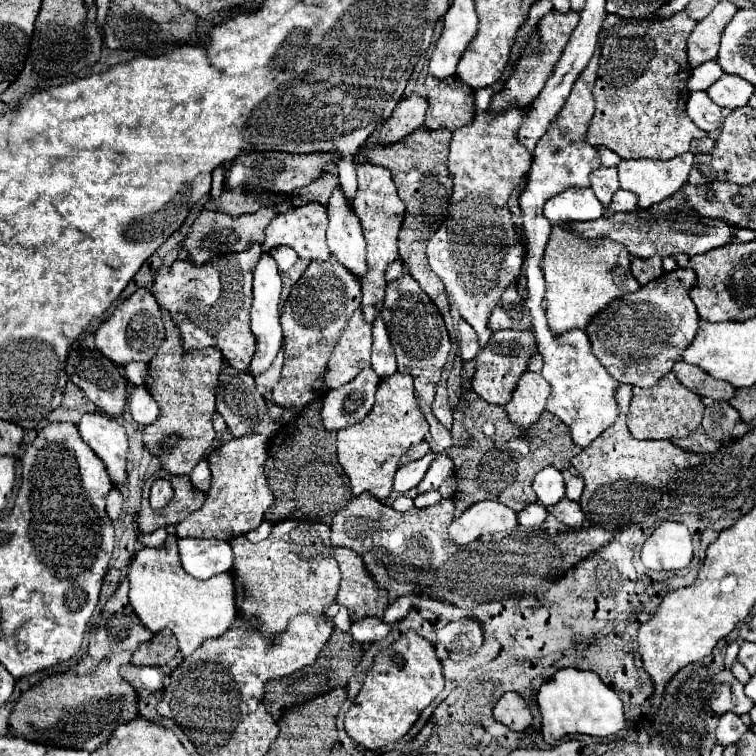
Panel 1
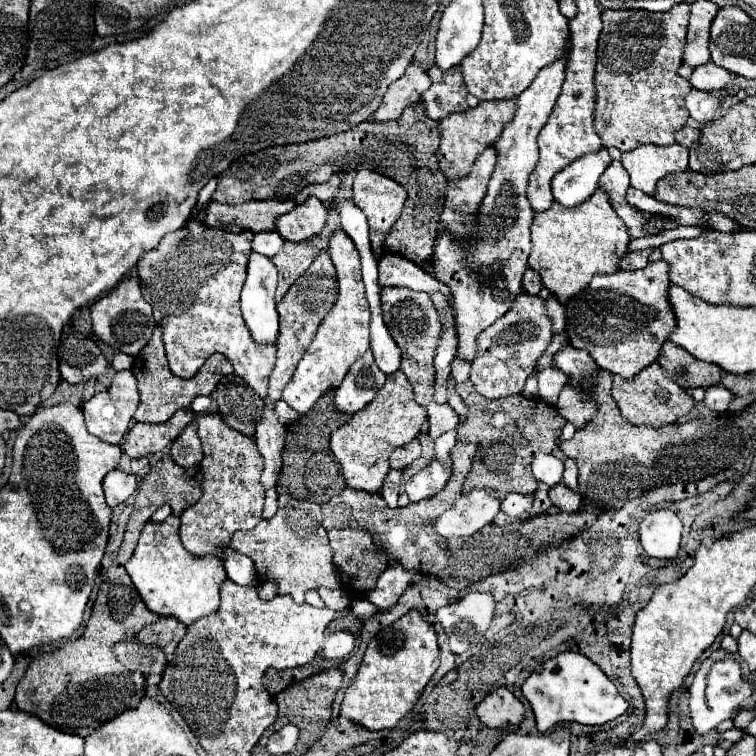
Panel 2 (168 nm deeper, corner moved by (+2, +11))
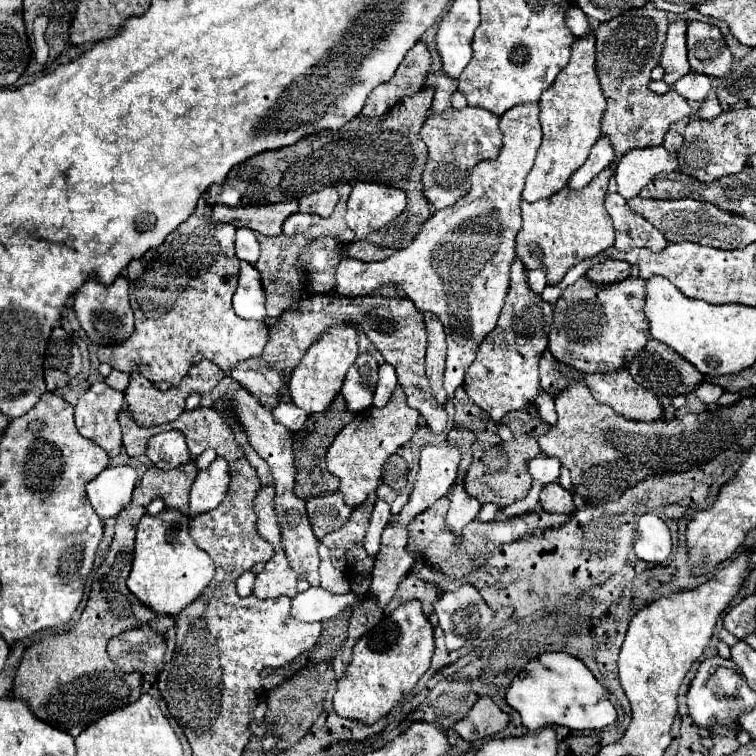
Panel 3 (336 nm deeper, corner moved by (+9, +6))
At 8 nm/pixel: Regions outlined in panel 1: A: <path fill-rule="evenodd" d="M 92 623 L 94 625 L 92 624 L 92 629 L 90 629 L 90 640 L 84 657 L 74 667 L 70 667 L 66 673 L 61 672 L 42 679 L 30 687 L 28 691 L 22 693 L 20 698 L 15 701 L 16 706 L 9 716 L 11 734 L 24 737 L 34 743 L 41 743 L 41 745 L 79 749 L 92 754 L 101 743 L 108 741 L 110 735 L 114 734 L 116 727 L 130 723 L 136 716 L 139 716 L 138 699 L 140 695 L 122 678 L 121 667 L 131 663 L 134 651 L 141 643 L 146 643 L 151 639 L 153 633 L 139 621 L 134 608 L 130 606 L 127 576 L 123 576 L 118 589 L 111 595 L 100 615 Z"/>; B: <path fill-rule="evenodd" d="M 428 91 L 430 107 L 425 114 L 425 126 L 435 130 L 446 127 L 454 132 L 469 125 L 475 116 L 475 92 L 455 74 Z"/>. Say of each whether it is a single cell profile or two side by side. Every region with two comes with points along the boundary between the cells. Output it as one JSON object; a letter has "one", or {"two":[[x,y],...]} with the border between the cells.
{"A":"one","B":"one"}

